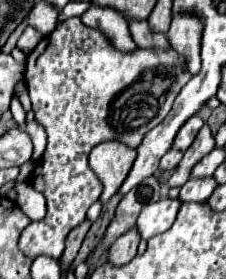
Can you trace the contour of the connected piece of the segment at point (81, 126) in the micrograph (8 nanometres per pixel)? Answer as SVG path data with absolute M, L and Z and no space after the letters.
M71 17L61 23L29 53L25 65L25 83L29 87L35 119L45 127L49 143L41 161L31 173L31 185L47 199L47 215L43 221L33 221L29 227L25 227L19 239L19 249L27 257L35 259L37 255L49 255L59 259L69 231L85 219L91 203L101 197L103 185L87 165L89 151L107 139L117 139L137 149L143 137L169 115L175 97L189 79L191 73L185 59L173 49L167 49L165 53L155 53L151 49L137 49L131 53L117 51L105 33L85 27L79 17Z

